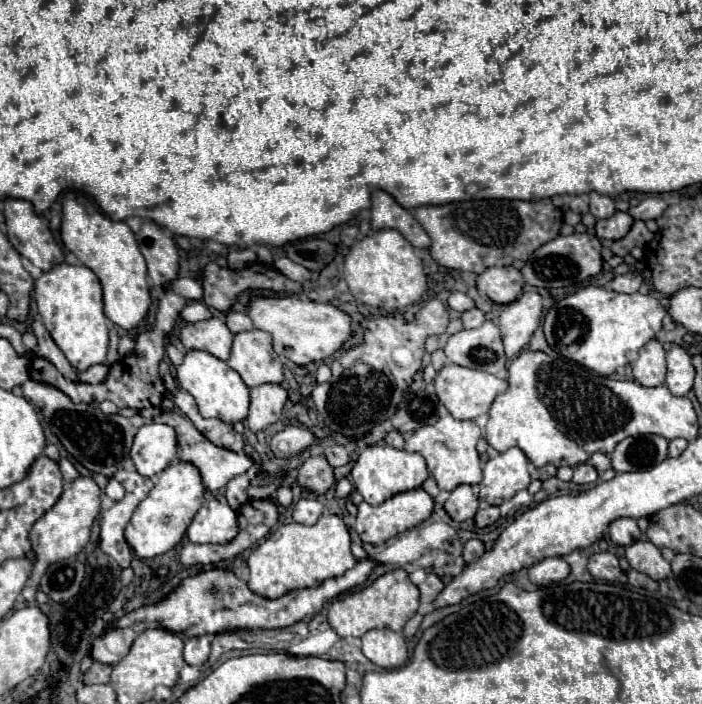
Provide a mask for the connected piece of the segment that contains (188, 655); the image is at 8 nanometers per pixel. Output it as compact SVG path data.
M197 636L197 638L189 638L185 640L185 662L189 666L203 666L209 658L209 638L207 636Z

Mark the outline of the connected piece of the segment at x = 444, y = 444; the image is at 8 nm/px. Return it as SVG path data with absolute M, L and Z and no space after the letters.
M447 414L447 416L439 418L437 424L425 426L425 428L419 428L417 432L413 432L409 436L409 440L405 442L405 450L419 452L425 458L431 476L437 480L439 490L451 492L453 488L457 488L461 484L479 484L481 482L481 462L479 462L479 454L475 450L479 438L481 438L481 430L475 422L455 420L451 414Z

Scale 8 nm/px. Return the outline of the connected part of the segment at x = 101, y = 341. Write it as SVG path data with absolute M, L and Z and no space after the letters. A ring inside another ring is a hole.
M59 264L57 268L45 272L37 282L35 282L35 302L37 310L41 316L43 326L55 340L55 344L61 348L69 364L77 372L85 372L93 364L103 364L107 356L107 346L109 346L109 326L107 318L103 314L103 292L101 292L101 282L99 278L85 266L69 266L69 264Z

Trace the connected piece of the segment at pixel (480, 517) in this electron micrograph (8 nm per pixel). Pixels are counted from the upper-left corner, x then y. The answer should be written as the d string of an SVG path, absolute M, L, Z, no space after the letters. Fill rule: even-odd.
M481 504L479 510L477 510L477 514L475 514L475 526L477 526L477 528L491 526L497 518L499 518L499 508L497 508L497 506Z

